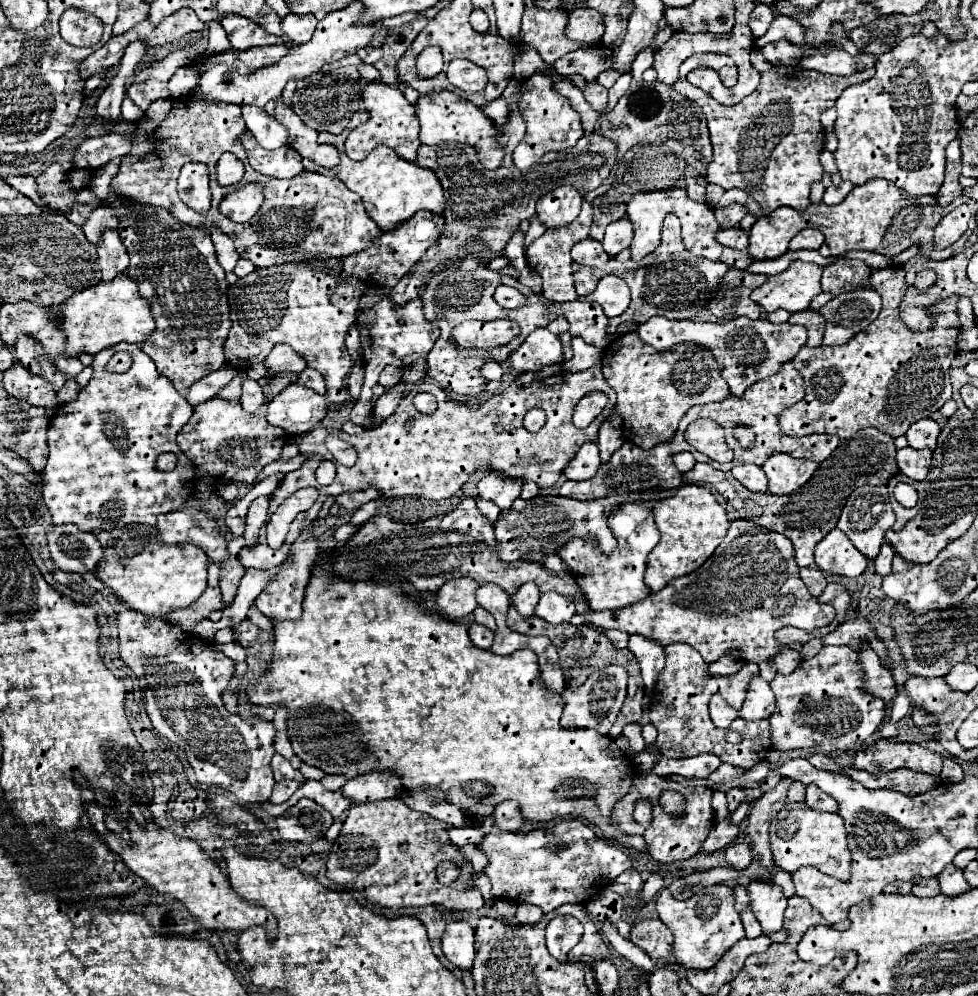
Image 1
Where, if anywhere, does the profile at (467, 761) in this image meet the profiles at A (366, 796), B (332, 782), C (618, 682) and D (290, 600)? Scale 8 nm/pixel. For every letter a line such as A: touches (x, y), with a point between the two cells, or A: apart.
A: touches (381, 771)
B: touches (338, 774)
C: touches (576, 727)
D: touches (302, 602)

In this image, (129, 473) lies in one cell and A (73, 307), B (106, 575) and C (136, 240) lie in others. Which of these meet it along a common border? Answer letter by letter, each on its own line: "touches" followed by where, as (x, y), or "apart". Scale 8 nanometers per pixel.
A: touches (115, 344)
B: touches (125, 525)
C: touches (159, 372)

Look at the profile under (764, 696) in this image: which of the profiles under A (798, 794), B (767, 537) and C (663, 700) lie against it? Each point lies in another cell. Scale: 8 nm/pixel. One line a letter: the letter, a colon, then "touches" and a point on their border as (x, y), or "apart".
A: apart
B: touches (764, 677)
C: touches (746, 689)

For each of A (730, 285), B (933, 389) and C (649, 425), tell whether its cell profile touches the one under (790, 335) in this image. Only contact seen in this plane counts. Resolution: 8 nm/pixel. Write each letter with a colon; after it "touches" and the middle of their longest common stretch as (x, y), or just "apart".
A: touches (741, 316)
B: touches (798, 351)
C: touches (696, 344)

